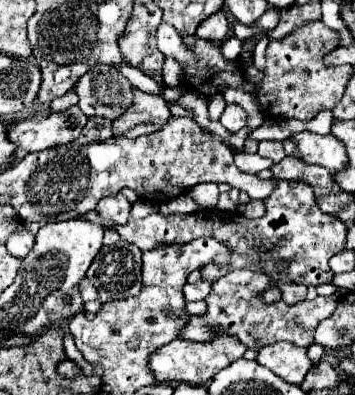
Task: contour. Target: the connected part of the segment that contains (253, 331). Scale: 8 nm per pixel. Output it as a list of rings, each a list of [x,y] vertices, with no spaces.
[[[249,269],[231,271],[213,285],[213,291],[205,299],[209,305],[207,313],[203,317],[189,317],[189,323],[181,331],[181,337],[191,341],[209,341],[217,333],[229,333],[239,337],[239,341],[251,349],[261,349],[275,341],[291,341],[299,347],[309,347],[321,319],[333,315],[339,303],[339,293],[333,293],[329,297],[315,297],[313,301],[295,305],[287,305],[283,299],[275,303],[263,303],[259,295],[263,295],[271,285],[273,281],[265,273],[253,273]]]

